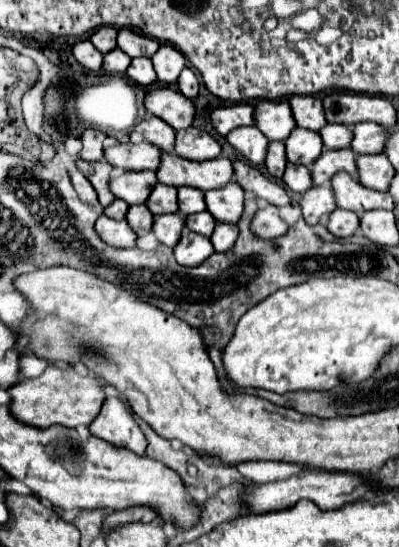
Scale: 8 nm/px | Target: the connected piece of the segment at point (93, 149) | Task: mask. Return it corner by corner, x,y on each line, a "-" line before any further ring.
85,129
81,135
83,141
83,149
79,153
81,159
85,161
101,161
103,159
103,139
107,135
103,131
97,129

